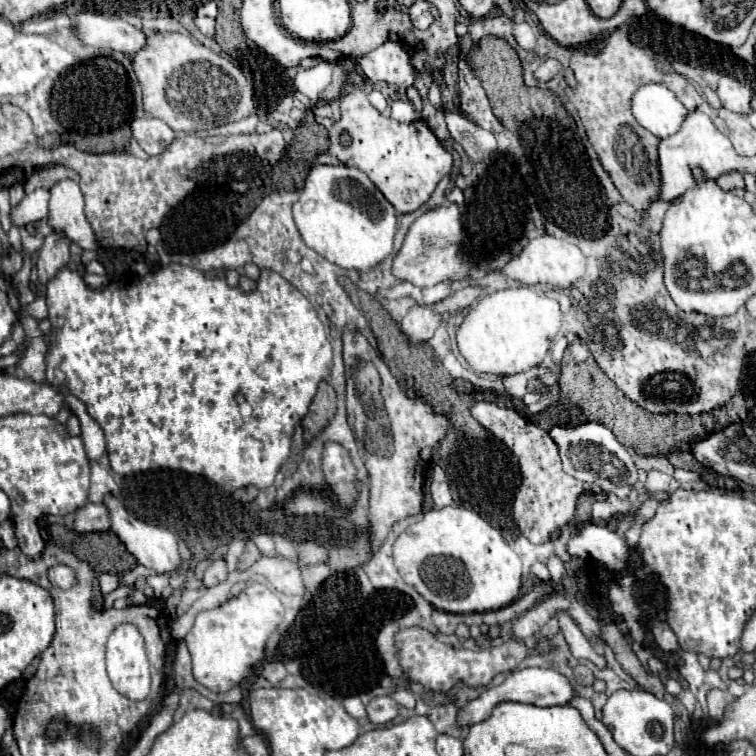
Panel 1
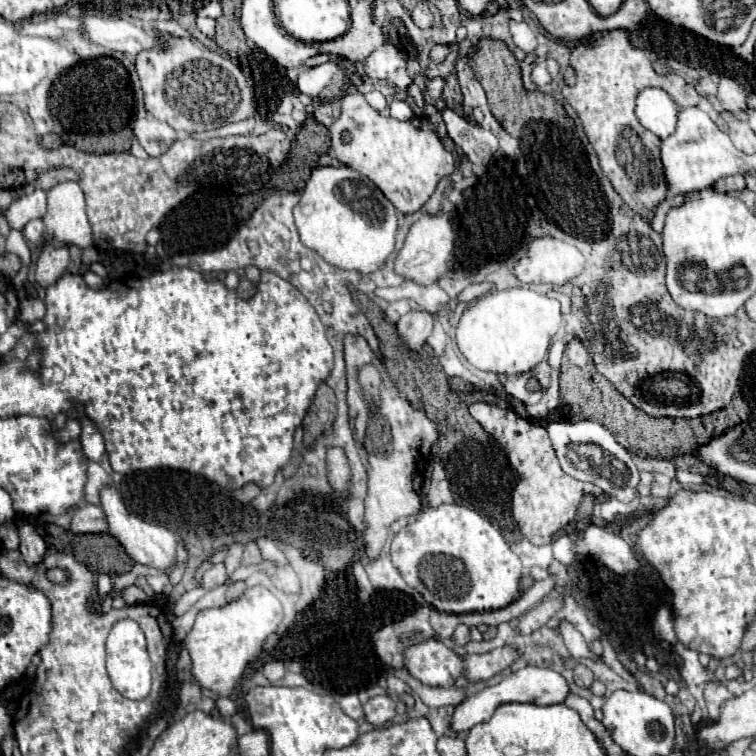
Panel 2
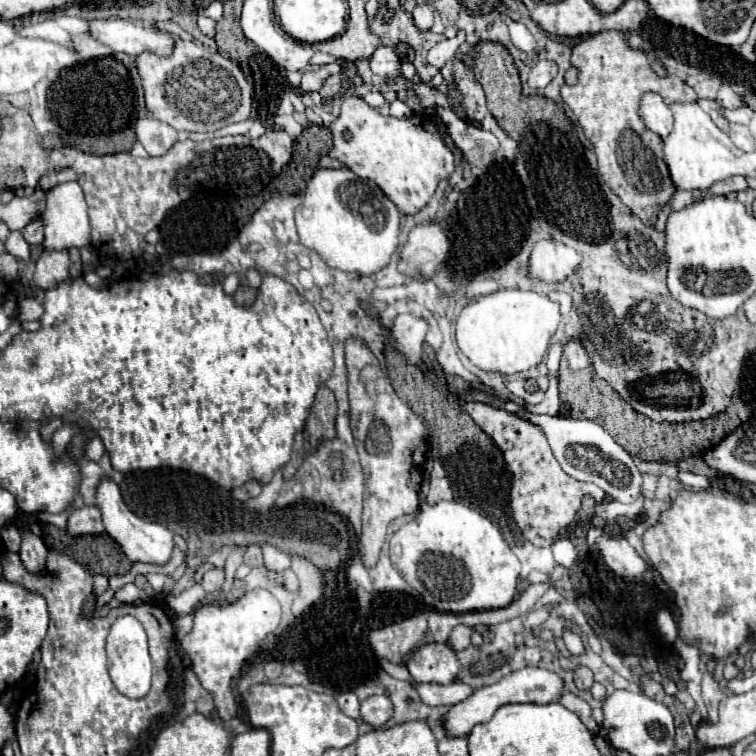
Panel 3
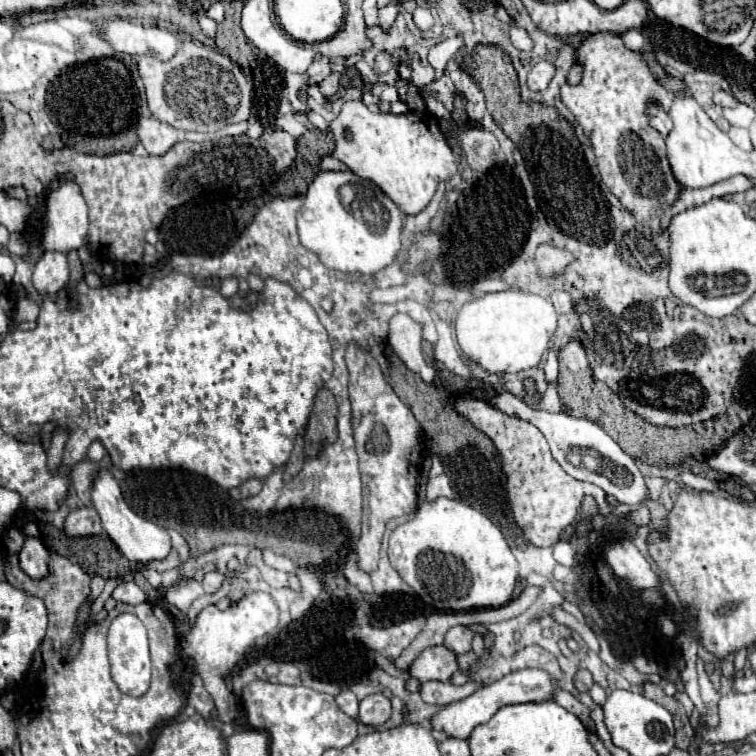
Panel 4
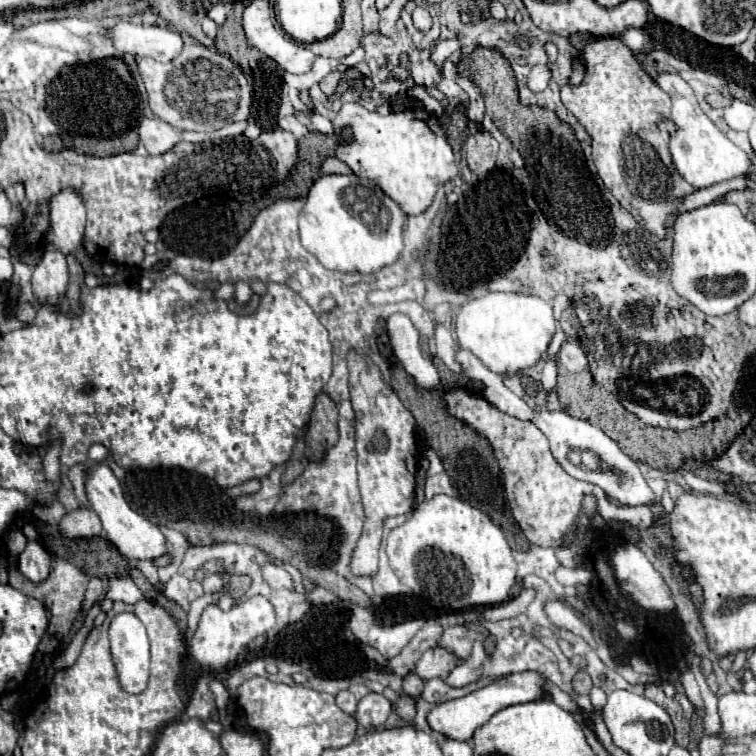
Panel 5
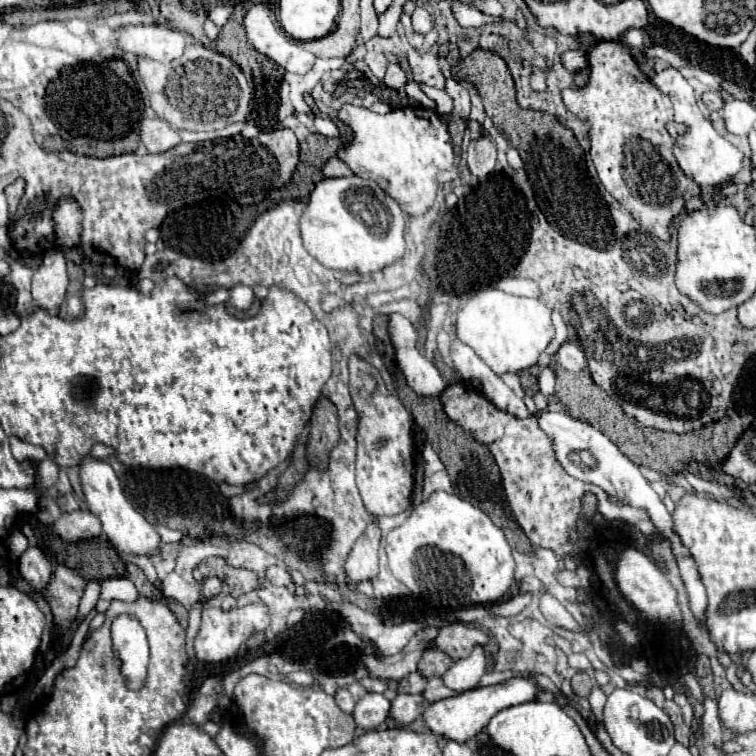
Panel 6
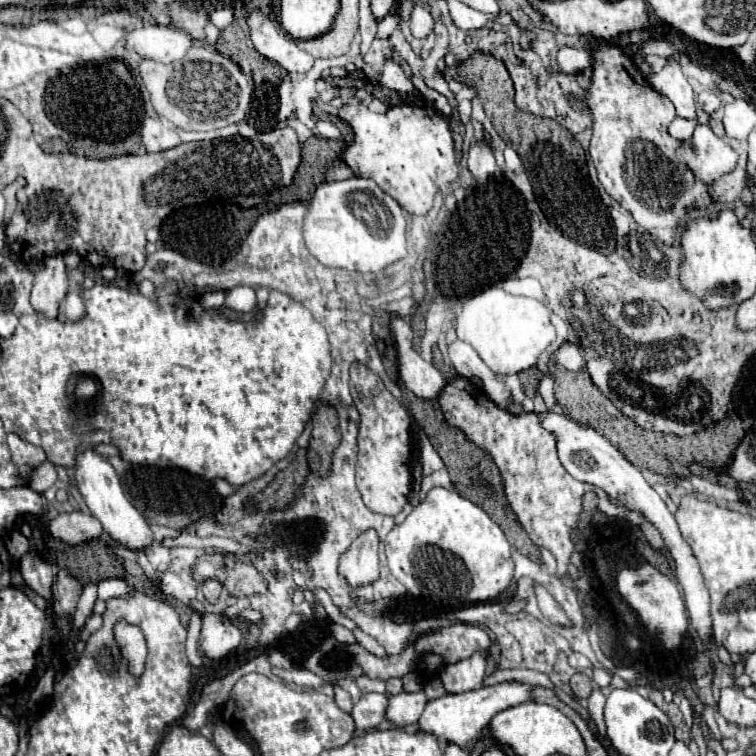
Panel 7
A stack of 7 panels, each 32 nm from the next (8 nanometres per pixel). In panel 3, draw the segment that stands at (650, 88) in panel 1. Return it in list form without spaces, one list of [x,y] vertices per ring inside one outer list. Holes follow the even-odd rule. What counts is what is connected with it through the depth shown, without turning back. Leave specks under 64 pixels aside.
[[[650,92],[648,96],[644,96],[640,116],[644,118],[644,124],[656,134],[660,134],[662,138],[666,138],[672,132],[672,126],[674,126],[672,108],[660,98],[660,94]]]

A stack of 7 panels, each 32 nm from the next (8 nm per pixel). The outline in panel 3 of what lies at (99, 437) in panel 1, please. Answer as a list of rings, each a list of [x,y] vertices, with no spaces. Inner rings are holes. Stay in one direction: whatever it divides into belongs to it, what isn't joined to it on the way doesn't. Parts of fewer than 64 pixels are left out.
[[[92,438],[92,440],[88,442],[88,446],[86,446],[86,458],[98,462],[98,460],[102,458],[102,454],[104,454],[104,444],[102,444],[102,440],[100,440],[100,438]]]

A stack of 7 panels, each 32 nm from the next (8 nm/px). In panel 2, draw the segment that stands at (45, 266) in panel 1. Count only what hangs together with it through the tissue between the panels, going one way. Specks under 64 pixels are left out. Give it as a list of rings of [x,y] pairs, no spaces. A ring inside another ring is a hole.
[[[44,246],[36,262],[36,282],[42,288],[52,286],[58,278],[62,278],[68,272],[68,264],[70,264],[70,254],[66,246],[62,248]]]

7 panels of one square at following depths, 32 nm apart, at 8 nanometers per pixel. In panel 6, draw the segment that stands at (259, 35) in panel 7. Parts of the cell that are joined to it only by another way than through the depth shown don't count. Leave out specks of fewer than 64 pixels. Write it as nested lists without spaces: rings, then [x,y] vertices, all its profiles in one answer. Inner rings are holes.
[[[266,4],[252,6],[244,18],[244,24],[250,44],[284,70],[306,74],[312,68],[312,54],[300,48],[294,38],[278,28],[276,18]]]

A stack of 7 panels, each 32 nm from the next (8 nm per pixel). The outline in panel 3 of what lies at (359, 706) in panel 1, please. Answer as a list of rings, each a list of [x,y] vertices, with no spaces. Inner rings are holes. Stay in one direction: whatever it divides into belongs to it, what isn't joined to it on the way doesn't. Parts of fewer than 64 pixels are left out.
[[[342,692],[342,694],[338,694],[338,696],[336,696],[336,702],[338,702],[340,710],[342,710],[346,716],[350,716],[350,718],[354,718],[354,720],[360,718],[360,700],[356,698],[354,692]]]

